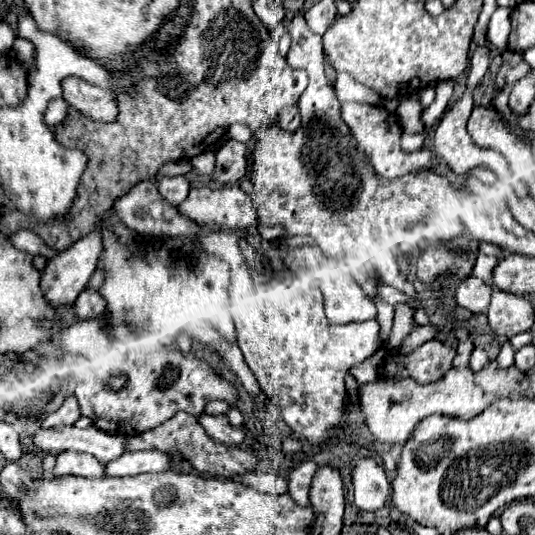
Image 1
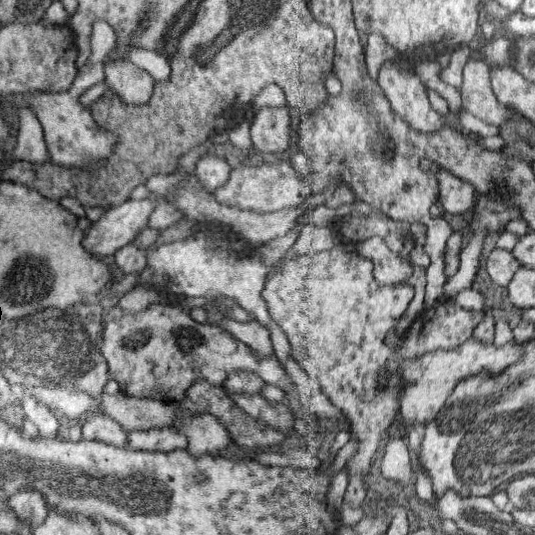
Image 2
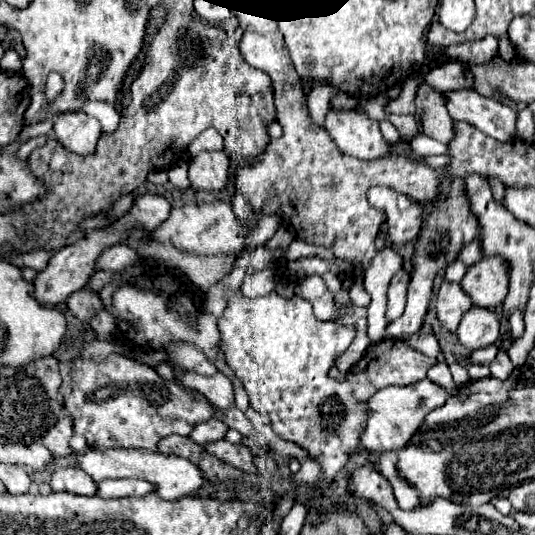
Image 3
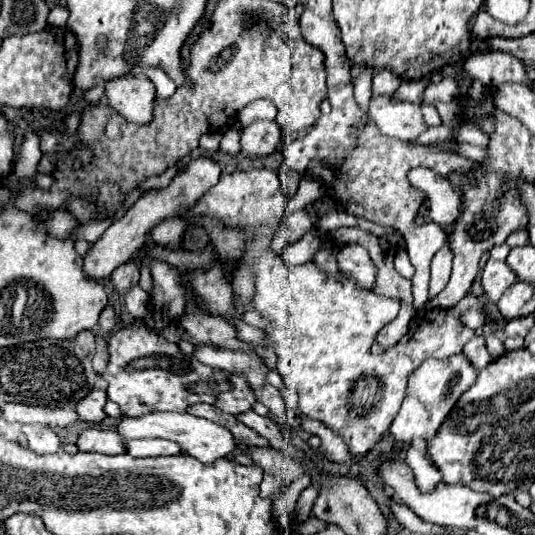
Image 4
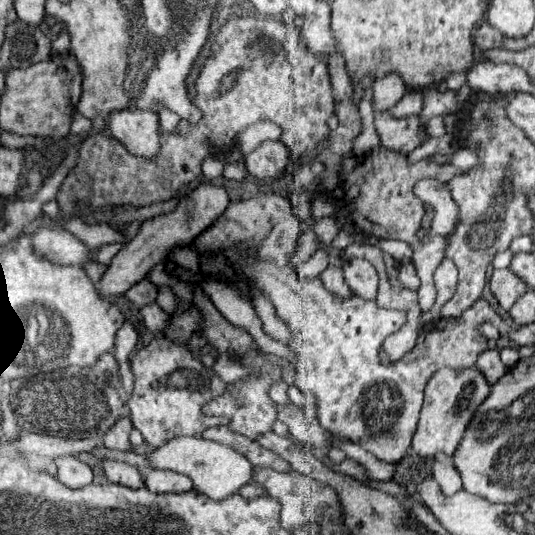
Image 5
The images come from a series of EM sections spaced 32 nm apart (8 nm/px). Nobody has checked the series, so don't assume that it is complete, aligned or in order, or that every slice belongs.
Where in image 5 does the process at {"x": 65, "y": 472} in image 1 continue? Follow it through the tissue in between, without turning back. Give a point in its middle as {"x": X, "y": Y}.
{"x": 127, "y": 475}

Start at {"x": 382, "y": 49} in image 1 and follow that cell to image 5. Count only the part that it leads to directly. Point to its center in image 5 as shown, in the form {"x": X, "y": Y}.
{"x": 423, "y": 37}

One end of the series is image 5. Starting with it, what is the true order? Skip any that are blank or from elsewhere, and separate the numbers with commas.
5, 4, 3, 2, 1

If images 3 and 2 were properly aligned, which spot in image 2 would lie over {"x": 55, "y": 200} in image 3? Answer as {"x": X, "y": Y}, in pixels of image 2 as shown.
{"x": 117, "y": 154}

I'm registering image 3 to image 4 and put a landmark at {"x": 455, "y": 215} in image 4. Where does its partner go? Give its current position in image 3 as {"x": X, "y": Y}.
{"x": 411, "y": 231}

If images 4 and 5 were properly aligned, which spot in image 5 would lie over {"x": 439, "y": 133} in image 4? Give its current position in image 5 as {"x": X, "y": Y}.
{"x": 443, "y": 144}

